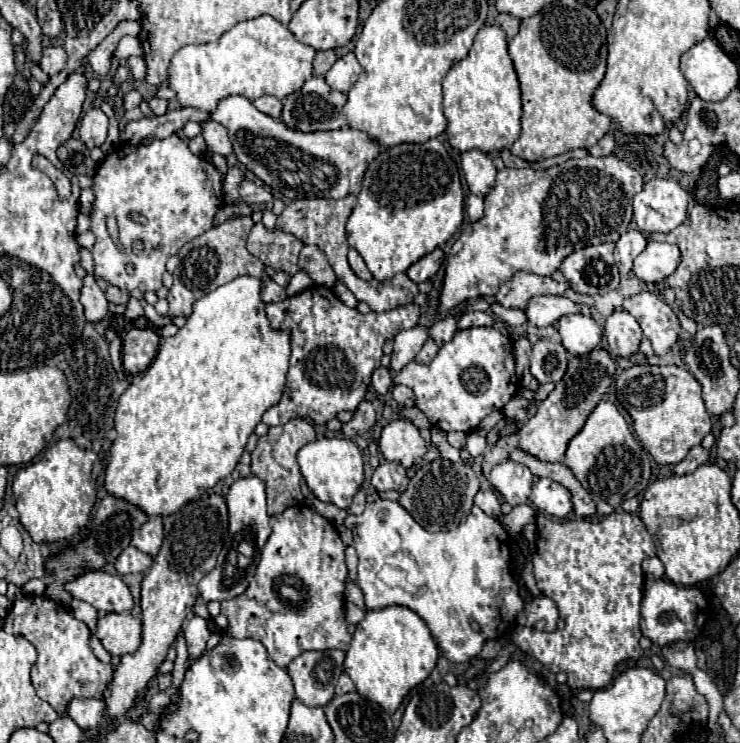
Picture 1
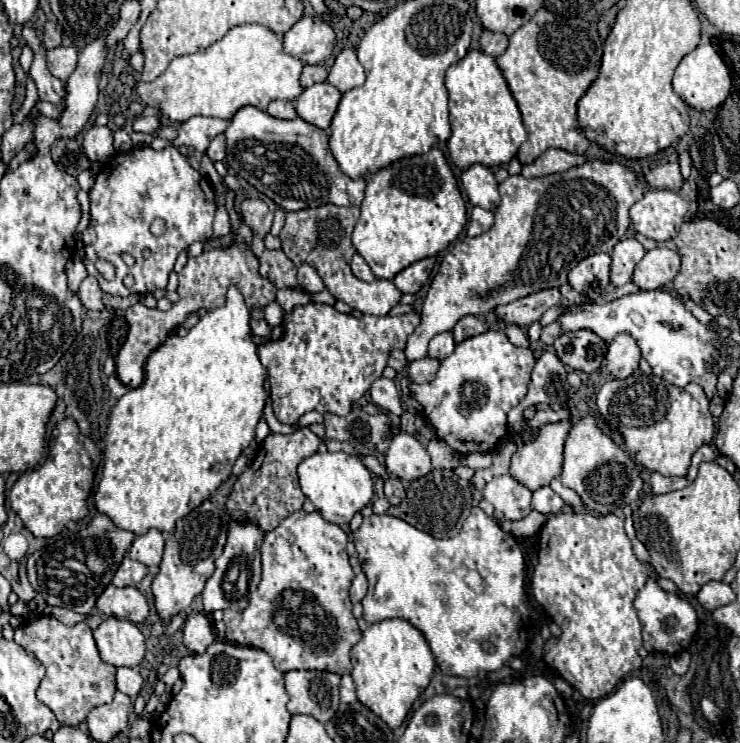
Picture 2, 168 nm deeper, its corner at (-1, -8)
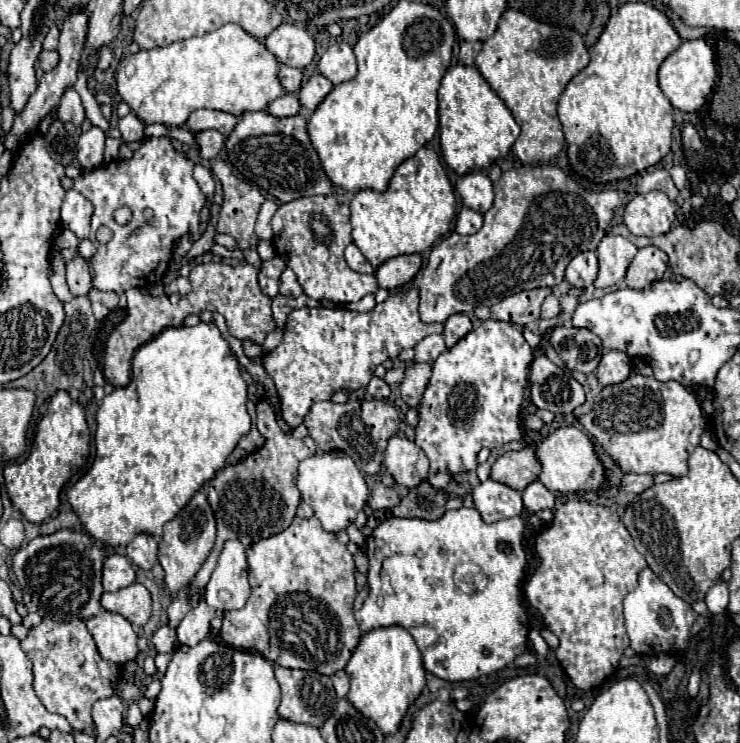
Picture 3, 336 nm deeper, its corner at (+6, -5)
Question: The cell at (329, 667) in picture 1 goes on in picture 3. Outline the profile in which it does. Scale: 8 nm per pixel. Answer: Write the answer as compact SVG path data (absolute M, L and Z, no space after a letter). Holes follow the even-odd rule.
M277 667L275 677L277 677L281 691L283 691L281 705L277 709L283 719L321 727L323 721L333 713L335 703L337 703L337 695L335 695L331 677L321 675L317 671L301 671L301 669L285 669L285 667Z

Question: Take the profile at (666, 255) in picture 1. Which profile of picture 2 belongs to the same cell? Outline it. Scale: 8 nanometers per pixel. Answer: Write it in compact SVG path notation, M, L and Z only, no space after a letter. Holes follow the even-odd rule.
M670 248L648 250L634 270L634 284L640 290L664 288L680 270L680 256Z

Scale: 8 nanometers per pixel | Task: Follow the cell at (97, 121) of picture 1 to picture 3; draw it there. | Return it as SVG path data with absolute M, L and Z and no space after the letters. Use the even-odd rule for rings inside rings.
M91 127L77 141L77 159L85 171L91 171L103 163L105 133L99 127Z

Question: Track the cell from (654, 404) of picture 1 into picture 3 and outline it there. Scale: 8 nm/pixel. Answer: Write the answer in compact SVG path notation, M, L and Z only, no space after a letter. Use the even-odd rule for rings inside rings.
M631 375L623 383L607 385L595 397L593 409L585 415L577 415L577 421L587 429L595 441L601 443L607 455L625 471L625 473L667 473L673 477L681 477L687 473L687 457L699 447L699 437L705 431L705 415L697 397L687 391L677 381L659 383L655 377Z

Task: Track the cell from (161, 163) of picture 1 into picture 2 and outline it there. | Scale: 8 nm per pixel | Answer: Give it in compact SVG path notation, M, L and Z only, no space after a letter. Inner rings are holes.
M166 146L162 150L134 148L130 152L118 152L96 176L90 190L90 214L98 238L84 250L88 274L100 282L102 292L112 296L152 294L156 288L166 288L176 256L192 242L206 242L212 238L214 212L216 204L212 188L174 146ZM154 218L166 220L168 230L164 236L156 238L150 234L148 228ZM144 250L150 250L148 258L144 258ZM122 254L130 254L134 264L128 266L122 260ZM98 258L110 260L116 266L114 280L106 280L98 274L94 268ZM128 274L134 276L132 288L124 288L122 284Z

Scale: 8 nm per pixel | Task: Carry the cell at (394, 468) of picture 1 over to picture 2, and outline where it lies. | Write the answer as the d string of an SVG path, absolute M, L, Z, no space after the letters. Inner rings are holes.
M390 476L390 480L384 482L384 496L386 496L386 500L388 500L392 506L400 504L400 502L406 498L404 486L402 486L402 482L400 482L396 476Z

